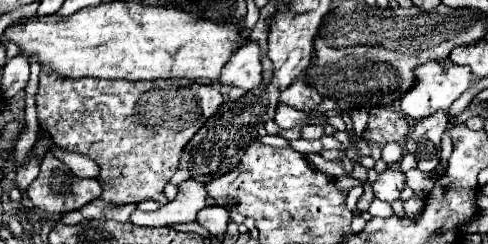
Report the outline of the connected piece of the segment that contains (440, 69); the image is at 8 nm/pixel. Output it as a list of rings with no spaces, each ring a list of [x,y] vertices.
[[[436,60],[420,64],[420,66],[414,68],[412,88],[400,100],[402,112],[410,118],[416,118],[416,120],[430,116],[436,110],[448,112],[450,104],[470,86],[470,80],[472,80],[472,74],[470,74],[470,68],[466,68],[466,66],[458,66],[458,64],[450,64],[450,62],[442,64],[442,62],[436,62]]]

